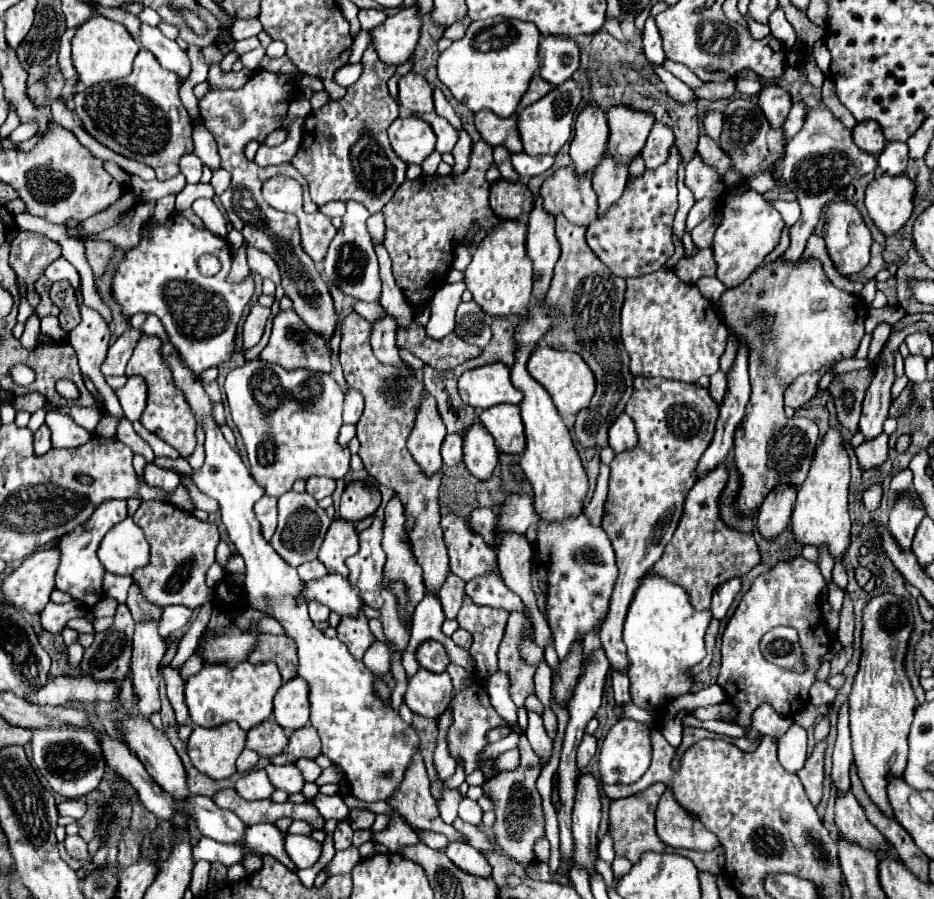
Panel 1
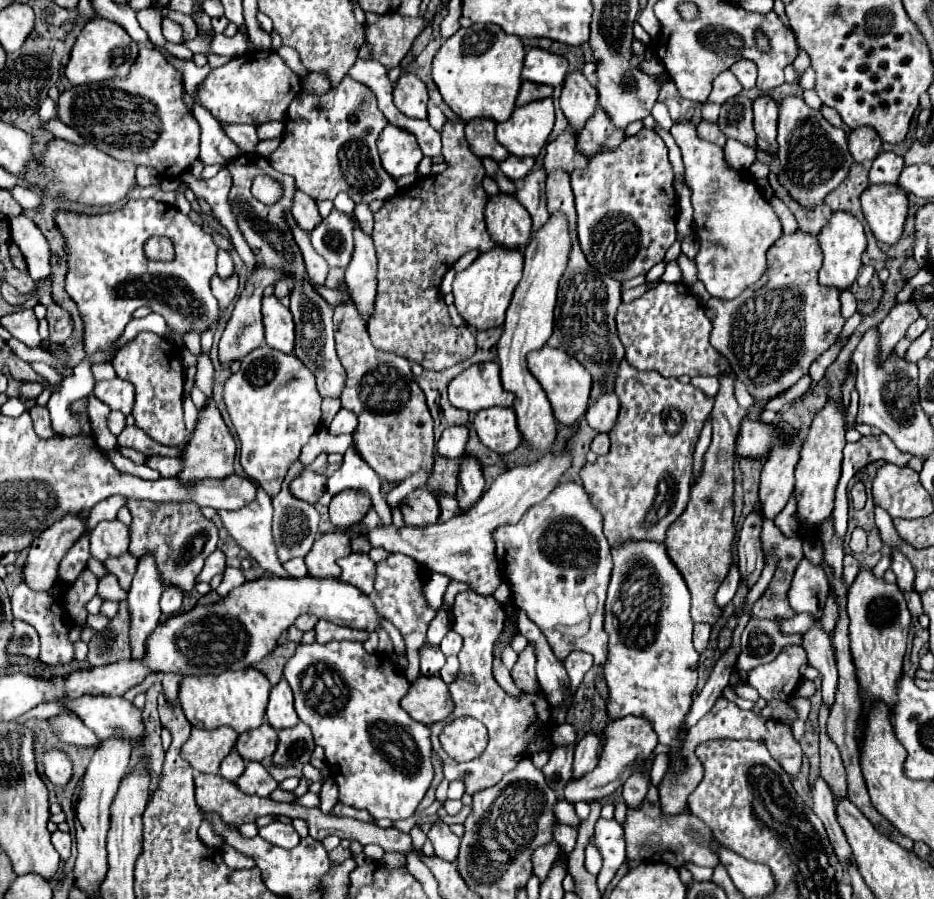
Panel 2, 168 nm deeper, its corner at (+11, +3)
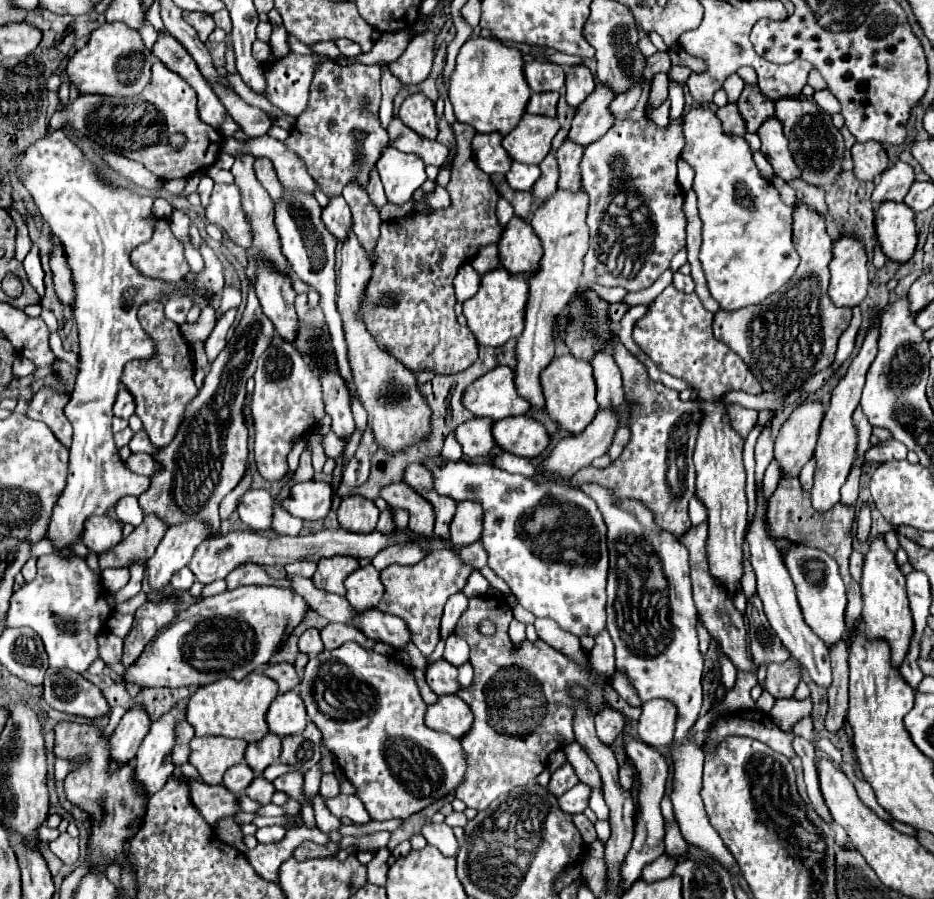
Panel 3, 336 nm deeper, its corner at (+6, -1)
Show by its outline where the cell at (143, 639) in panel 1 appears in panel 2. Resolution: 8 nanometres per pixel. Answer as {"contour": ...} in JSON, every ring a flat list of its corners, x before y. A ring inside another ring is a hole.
{"contour":[[153,554,139,558,137,574,129,590,129,612,131,612,131,648,133,658,145,654,145,640,157,628,161,608,159,598,165,584,161,582,161,572,157,570]]}

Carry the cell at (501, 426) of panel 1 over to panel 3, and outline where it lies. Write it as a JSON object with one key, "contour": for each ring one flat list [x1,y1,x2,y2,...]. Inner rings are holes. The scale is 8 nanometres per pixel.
{"contour":[[526,414,494,422,492,436,504,452,522,458,536,458,548,446,546,428]]}

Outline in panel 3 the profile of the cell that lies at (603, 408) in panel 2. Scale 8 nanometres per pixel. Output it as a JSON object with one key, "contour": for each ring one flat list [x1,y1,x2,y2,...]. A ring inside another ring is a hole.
{"contour":[[598,354,598,358,594,358,592,362,592,368,594,368,596,386,598,386,596,402,600,404,600,408,608,410,608,408,618,408,620,404,624,404,622,378,614,358,610,354]]}

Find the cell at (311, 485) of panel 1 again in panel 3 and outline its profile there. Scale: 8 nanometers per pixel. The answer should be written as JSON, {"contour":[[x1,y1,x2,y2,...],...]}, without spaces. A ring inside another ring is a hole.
{"contour":[[308,480,294,484,290,496,282,506,296,518,302,520,322,520,332,506,332,484,324,480]]}

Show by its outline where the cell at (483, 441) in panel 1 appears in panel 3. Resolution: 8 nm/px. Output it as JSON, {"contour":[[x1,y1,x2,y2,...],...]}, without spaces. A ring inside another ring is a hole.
{"contour":[[458,502,454,520,450,524,450,538,460,546,476,542,482,534,482,518,484,510,480,502]]}

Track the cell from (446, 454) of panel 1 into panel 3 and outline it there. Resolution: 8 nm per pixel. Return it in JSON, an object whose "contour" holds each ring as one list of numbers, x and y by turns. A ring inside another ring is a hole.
{"contour":[[474,418,456,428,454,436,462,446,466,458,480,458,492,450,494,442,492,442,490,426,492,422,488,418]]}

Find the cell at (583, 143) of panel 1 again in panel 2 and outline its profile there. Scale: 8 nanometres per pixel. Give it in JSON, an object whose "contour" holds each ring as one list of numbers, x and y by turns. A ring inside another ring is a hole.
{"contour":[[567,72,563,90,559,96,559,106,569,120,569,126,575,132,581,132,585,122,593,116,597,108,597,90,589,84,589,80,579,72]]}

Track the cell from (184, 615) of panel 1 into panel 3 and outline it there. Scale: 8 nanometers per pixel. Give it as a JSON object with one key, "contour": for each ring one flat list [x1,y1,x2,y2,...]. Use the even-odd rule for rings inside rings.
{"contour":[[184,568,178,574,174,574,170,584,172,584,174,592,188,592,190,586,194,584,194,574,190,574,190,568]]}

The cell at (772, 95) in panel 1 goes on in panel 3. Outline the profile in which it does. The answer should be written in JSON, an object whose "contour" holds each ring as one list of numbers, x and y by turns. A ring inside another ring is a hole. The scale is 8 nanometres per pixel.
{"contour":[[770,116,758,128,758,136,760,136,760,142,762,142,760,152,772,164,776,176,780,176,786,182,798,178,798,168,794,166,794,158,788,150,788,140,782,132,782,122,776,116]]}

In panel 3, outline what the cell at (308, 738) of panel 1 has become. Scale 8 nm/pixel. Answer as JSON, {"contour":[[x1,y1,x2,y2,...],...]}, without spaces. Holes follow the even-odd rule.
{"contour":[[308,722,306,730,302,734,286,736,282,738,282,754,280,762,296,766,298,770,310,770,320,762,320,730]]}

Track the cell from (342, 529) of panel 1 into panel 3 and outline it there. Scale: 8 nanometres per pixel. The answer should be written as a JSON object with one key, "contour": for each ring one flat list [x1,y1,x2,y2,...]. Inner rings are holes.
{"contour":[[334,556,334,558,322,558,318,562,318,570,314,574,314,586,326,592,334,594,346,594,344,588,344,578,358,570,358,560,356,558,346,558,346,556]]}

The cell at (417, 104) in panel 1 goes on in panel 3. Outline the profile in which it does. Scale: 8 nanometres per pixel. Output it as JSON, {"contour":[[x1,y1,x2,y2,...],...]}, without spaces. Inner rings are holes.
{"contour":[[414,92,402,102,400,120,424,138,438,136,438,118,434,114,434,104,422,92]]}

